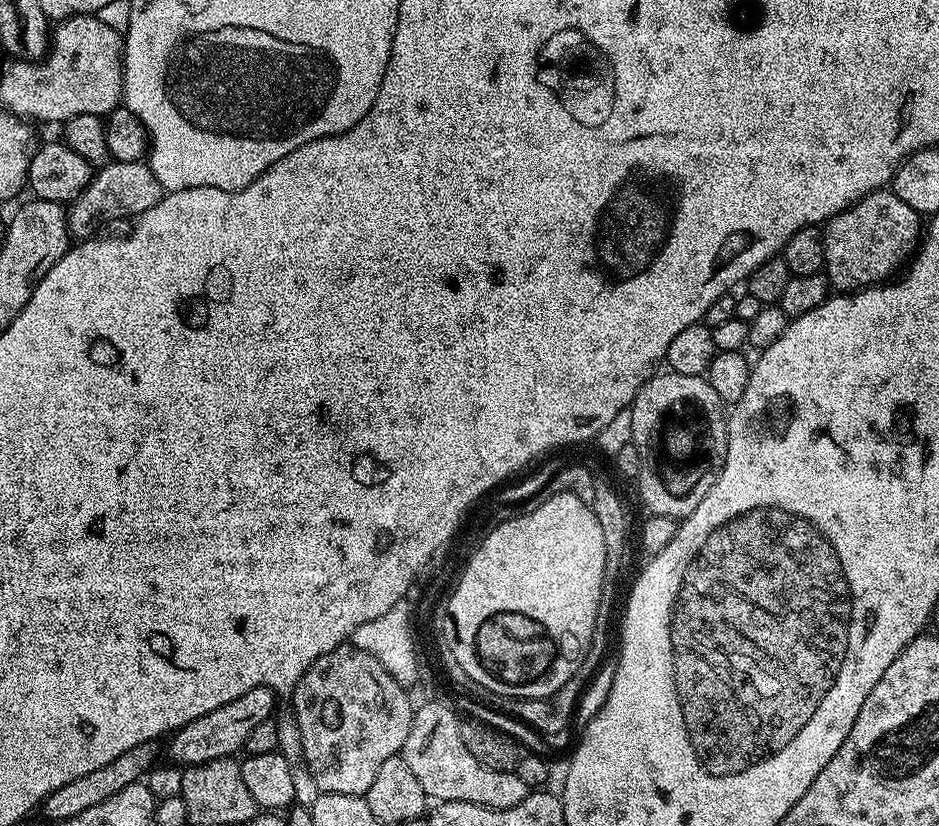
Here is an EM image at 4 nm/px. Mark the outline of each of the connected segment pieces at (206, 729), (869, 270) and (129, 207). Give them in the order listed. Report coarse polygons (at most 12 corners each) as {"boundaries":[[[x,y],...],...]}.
{"boundaries":[[[270,688],[210,710],[171,733],[177,765],[235,757],[273,719]],[[890,190],[823,225],[837,293],[885,283],[922,239],[922,217]],[[110,162],[71,201],[68,230],[139,218],[165,196],[144,162]]]}

